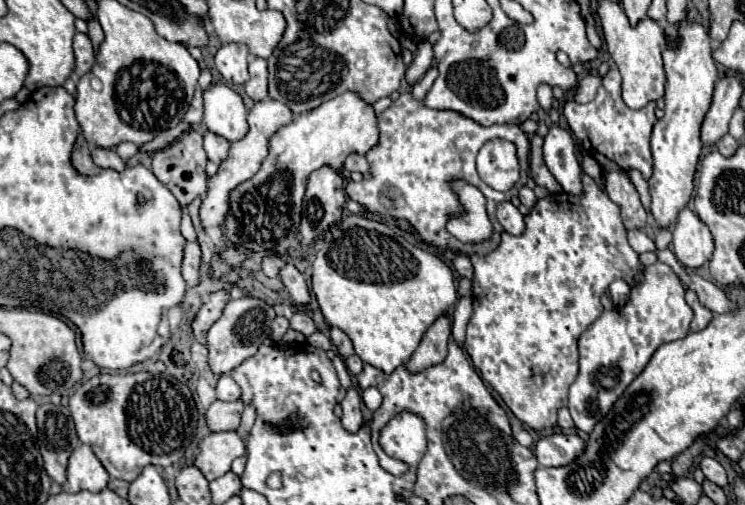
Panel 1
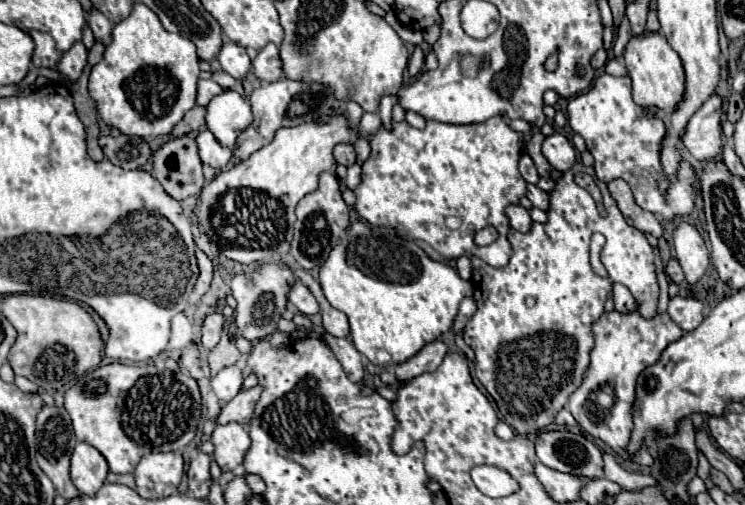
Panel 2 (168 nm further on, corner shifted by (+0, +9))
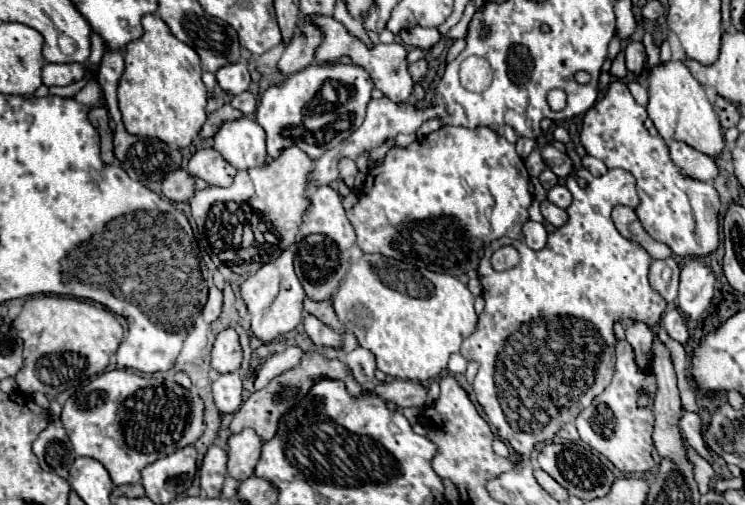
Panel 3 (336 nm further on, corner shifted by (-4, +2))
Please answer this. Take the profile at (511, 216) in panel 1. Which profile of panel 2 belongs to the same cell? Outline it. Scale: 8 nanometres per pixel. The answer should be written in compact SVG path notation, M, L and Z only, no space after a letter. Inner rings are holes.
M512 204L512 206L508 206L508 208L504 210L504 214L508 216L510 226L512 226L514 230L518 230L518 232L528 232L528 230L530 230L532 218L530 218L528 210L522 208L520 204Z

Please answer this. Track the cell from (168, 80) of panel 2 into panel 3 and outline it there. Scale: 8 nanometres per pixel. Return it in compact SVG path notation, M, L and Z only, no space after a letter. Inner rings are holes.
M150 13L142 19L144 35L128 43L124 51L126 69L118 87L118 101L126 131L142 137L156 137L168 145L188 147L206 123L208 93L202 83L198 53L176 39L168 25Z

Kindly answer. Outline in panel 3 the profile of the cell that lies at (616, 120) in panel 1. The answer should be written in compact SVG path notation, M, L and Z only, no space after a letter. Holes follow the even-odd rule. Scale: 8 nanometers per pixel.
M622 81L610 83L608 91L586 111L580 131L580 143L588 155L598 157L608 169L620 167L636 177L640 195L640 207L636 215L646 233L668 245L678 257L706 257L718 249L720 243L720 197L712 183L684 177L676 165L672 165L668 147L660 135L652 137L644 127L648 113L638 105Z

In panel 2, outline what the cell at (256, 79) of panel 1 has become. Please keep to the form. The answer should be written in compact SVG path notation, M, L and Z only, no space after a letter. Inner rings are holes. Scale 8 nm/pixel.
M266 44L258 52L258 56L252 60L252 66L254 66L256 78L262 82L274 82L274 80L280 80L284 76L282 68L280 68L278 46L274 46L274 44Z

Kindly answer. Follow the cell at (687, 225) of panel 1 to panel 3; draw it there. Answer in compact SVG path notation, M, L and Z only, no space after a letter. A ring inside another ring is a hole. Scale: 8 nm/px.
M698 259L686 263L680 273L678 309L694 321L700 319L714 297L714 281L714 273Z

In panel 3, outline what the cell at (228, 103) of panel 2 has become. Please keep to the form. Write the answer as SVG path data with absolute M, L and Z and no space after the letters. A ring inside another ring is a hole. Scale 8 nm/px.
M250 117L224 123L214 135L214 149L234 167L250 169L266 163L266 133Z

